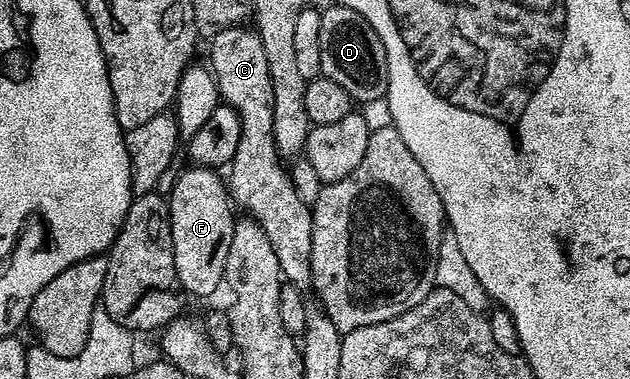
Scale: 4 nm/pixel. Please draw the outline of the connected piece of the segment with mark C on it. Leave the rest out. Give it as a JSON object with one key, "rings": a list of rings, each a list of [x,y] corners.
{"rings":[[[225,25],[216,32],[209,43],[209,61],[213,79],[224,106],[233,107],[239,113],[241,132],[239,149],[227,165],[229,198],[241,207],[248,218],[253,219],[267,233],[275,257],[279,257],[282,276],[292,286],[302,289],[312,284],[311,277],[311,229],[313,212],[300,200],[290,179],[286,164],[275,149],[273,136],[273,94],[271,73],[267,73],[267,57],[263,53],[263,41],[256,30],[245,25]]]}

